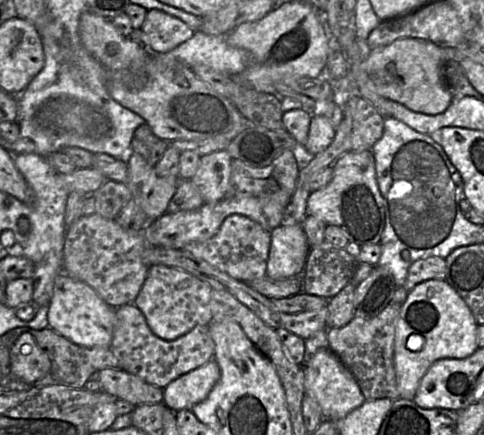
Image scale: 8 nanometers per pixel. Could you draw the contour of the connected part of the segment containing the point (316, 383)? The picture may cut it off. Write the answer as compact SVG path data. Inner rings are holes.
M329 348L318 350L301 366L304 373L305 395L317 402L324 419L344 418L366 401L353 374Z

